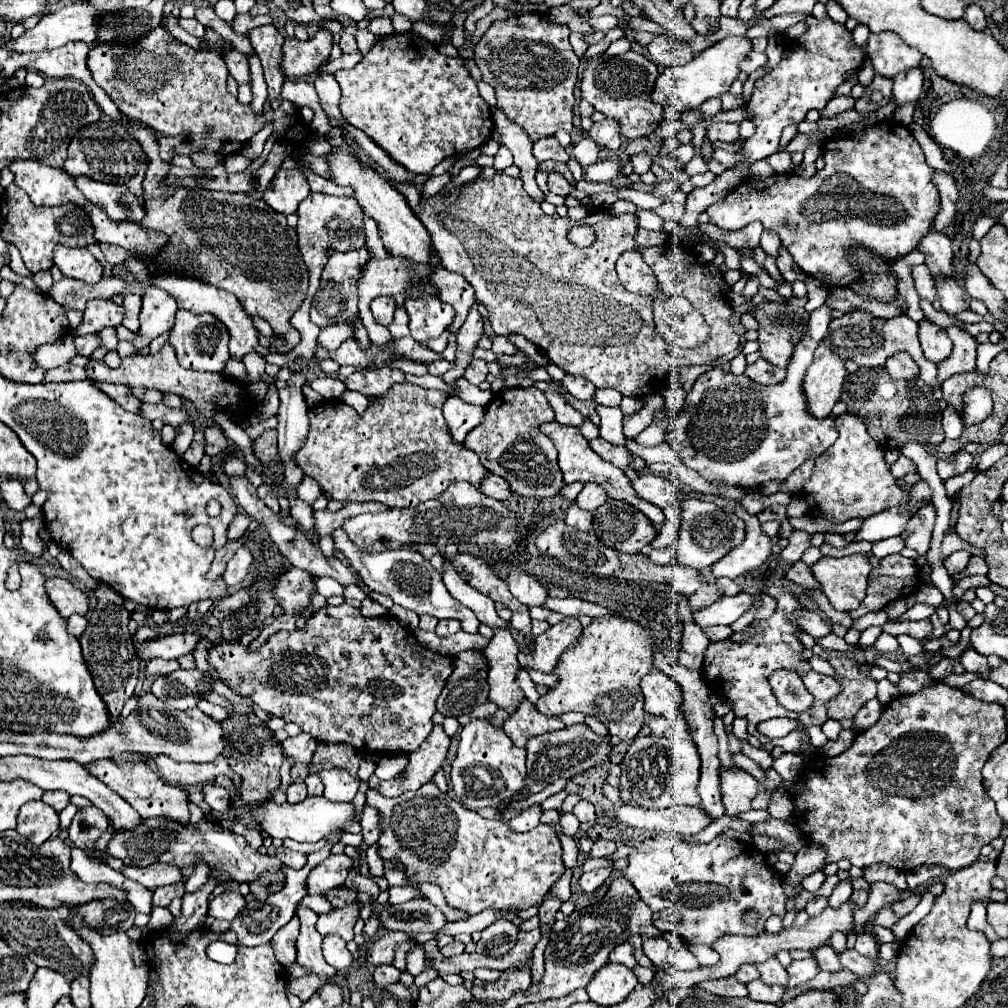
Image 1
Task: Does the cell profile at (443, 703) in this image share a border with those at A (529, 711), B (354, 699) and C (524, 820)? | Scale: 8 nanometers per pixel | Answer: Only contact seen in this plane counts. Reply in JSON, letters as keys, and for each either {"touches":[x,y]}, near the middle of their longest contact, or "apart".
{"A":"apart","B":{"touches":[444,684]},"C":"apart"}

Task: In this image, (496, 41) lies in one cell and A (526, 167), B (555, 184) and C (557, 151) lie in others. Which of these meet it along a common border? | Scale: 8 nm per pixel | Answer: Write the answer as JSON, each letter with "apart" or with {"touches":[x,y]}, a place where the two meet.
{"A":{"touches":[514,123]},"B":"apart","C":{"touches":[543,137]}}

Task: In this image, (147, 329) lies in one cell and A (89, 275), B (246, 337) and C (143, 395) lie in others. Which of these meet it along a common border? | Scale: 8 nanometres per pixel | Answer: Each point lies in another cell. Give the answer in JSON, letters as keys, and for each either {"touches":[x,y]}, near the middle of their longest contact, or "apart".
{"A":"apart","B":{"touches":[167,293]},"C":"apart"}

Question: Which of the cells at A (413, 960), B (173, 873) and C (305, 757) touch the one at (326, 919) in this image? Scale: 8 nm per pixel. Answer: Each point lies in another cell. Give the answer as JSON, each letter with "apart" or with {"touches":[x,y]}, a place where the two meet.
{"A":"apart","B":"apart","C":"apart"}

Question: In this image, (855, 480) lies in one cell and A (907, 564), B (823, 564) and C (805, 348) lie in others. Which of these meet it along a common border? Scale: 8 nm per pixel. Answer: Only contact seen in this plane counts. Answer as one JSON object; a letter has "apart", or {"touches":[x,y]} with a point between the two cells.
{"A":"apart","B":"apart","C":{"touches":[834,441]}}

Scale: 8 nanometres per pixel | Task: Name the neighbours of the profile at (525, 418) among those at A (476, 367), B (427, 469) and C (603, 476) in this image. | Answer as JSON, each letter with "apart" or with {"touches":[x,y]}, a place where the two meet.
{"A":"apart","B":{"touches":[477,455]},"C":{"touches":[557,462]}}

